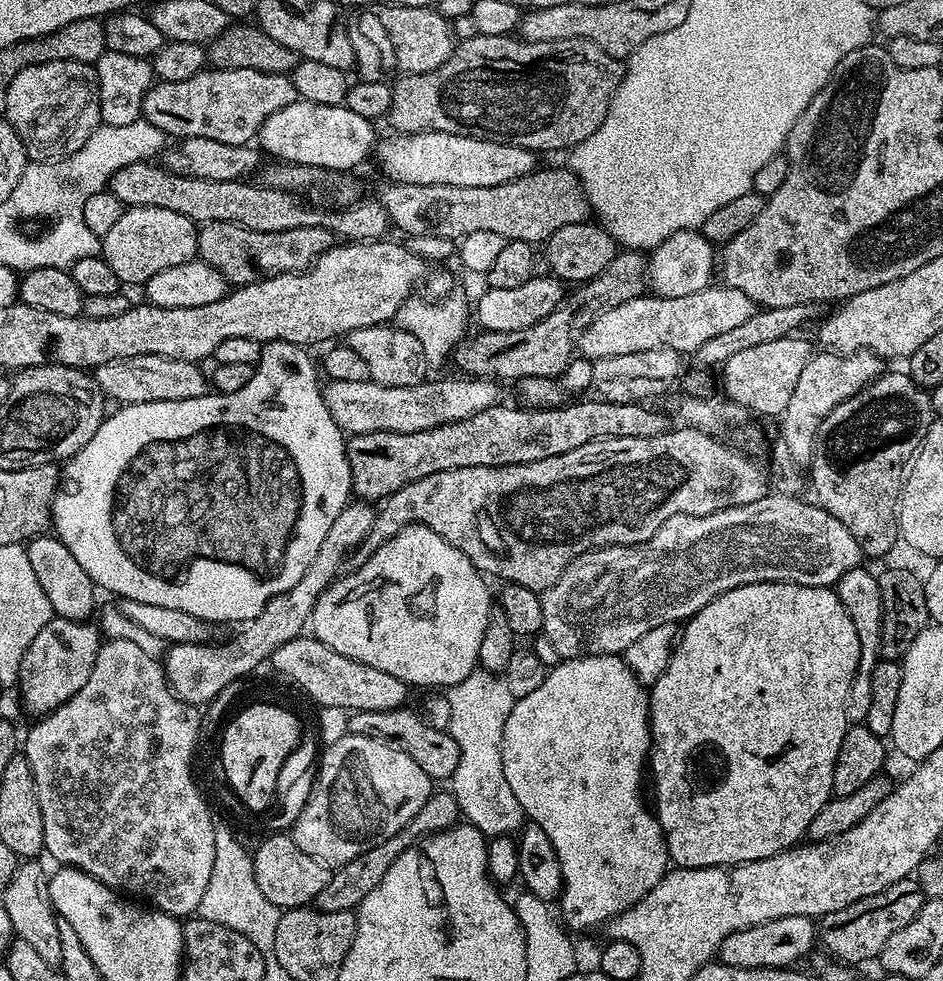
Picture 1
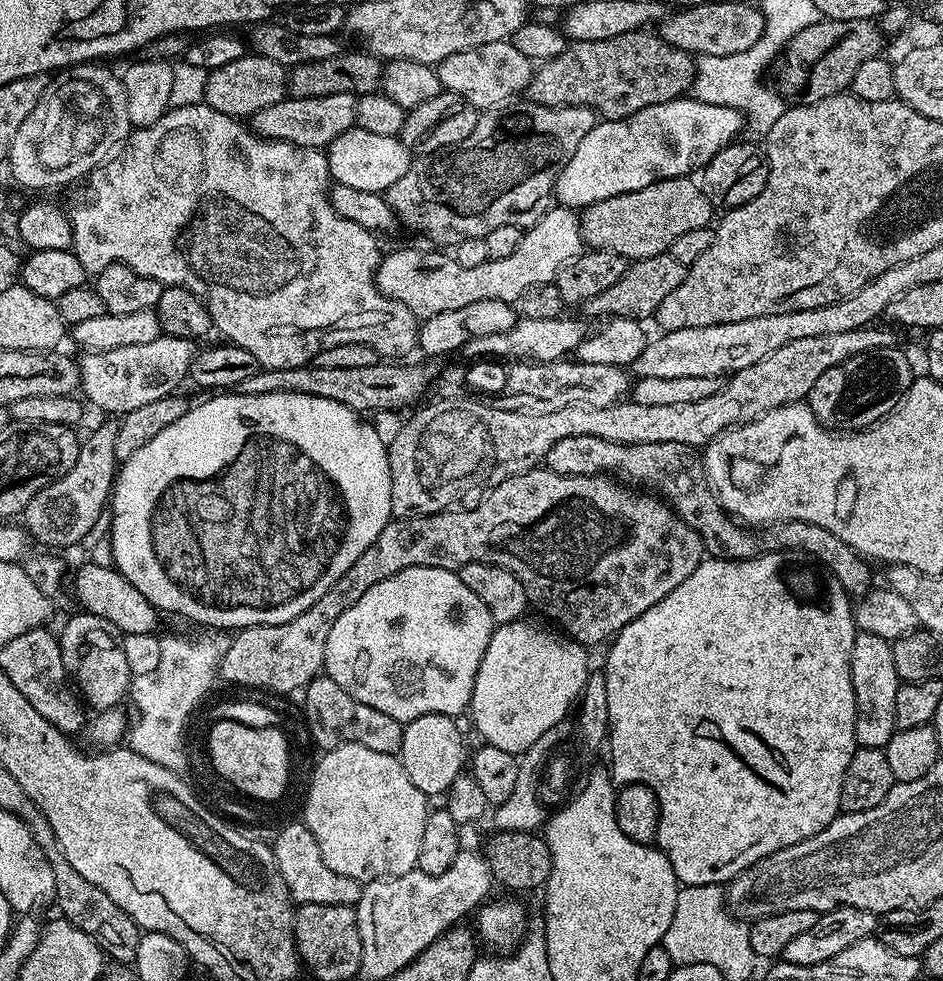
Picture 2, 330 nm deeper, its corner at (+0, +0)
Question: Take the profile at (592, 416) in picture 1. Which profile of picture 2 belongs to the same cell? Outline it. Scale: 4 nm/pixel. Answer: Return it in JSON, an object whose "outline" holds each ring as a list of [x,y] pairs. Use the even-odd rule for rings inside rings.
{"outline":[[[578,434],[574,438],[562,438],[562,442],[554,442],[542,464],[548,471],[563,476],[611,474],[621,481],[631,482],[636,486],[643,485],[645,489],[671,504],[672,509],[700,535],[700,539],[704,541],[705,553],[709,557],[718,560],[749,560],[755,556],[765,556],[768,552],[797,552],[820,561],[834,574],[834,578],[838,578],[840,587],[849,597],[859,598],[873,587],[873,565],[849,544],[842,542],[838,534],[825,530],[823,526],[814,526],[814,522],[801,520],[782,520],[771,525],[765,531],[768,532],[765,536],[759,536],[756,533],[759,531],[729,516],[712,491],[701,457],[682,442],[619,444],[606,442],[606,438],[593,438],[590,434]]]}

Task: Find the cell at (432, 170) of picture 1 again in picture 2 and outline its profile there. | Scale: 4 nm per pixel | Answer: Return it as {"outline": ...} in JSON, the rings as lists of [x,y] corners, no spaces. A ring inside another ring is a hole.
{"outline":[[[681,98],[670,102],[658,102],[654,106],[646,106],[640,112],[629,116],[627,120],[601,119],[578,142],[578,150],[574,150],[574,158],[566,162],[566,166],[558,174],[554,196],[565,208],[583,210],[594,202],[602,202],[606,198],[614,198],[623,192],[642,190],[655,180],[669,180],[679,176],[688,176],[691,168],[703,169],[705,164],[718,154],[720,148],[733,143],[740,131],[745,131],[744,115],[730,106],[714,106],[695,98]]]}

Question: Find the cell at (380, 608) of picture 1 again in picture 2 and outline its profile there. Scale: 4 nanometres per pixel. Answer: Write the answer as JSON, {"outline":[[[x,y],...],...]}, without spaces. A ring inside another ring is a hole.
{"outline":[[[410,566],[378,582],[378,586],[370,586],[370,590],[366,590],[366,594],[362,594],[362,598],[358,598],[358,602],[354,602],[354,606],[350,606],[350,610],[346,610],[346,614],[342,614],[338,622],[334,622],[333,628],[330,629],[330,638],[326,638],[323,671],[334,682],[338,682],[338,686],[342,686],[342,690],[346,690],[350,698],[358,698],[358,702],[366,702],[366,706],[374,706],[374,710],[382,710],[382,714],[390,714],[390,718],[395,720],[409,722],[426,714],[456,718],[459,717],[458,714],[463,708],[465,711],[472,703],[472,691],[478,666],[482,666],[482,658],[486,654],[486,646],[490,646],[493,631],[492,615],[490,610],[486,610],[486,602],[482,602],[482,598],[478,598],[478,594],[474,594],[474,590],[470,590],[470,586],[466,586],[466,582],[462,582],[460,575],[453,569]]]}

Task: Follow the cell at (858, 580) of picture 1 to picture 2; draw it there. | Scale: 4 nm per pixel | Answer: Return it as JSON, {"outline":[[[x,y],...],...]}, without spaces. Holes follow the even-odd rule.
{"outline":[[[857,631],[854,638],[854,650],[850,650],[850,678],[854,686],[856,699],[856,743],[862,748],[888,747],[890,738],[897,732],[894,718],[894,698],[902,683],[898,670],[894,670],[894,654],[892,644],[886,638],[878,638],[878,634]]]}

